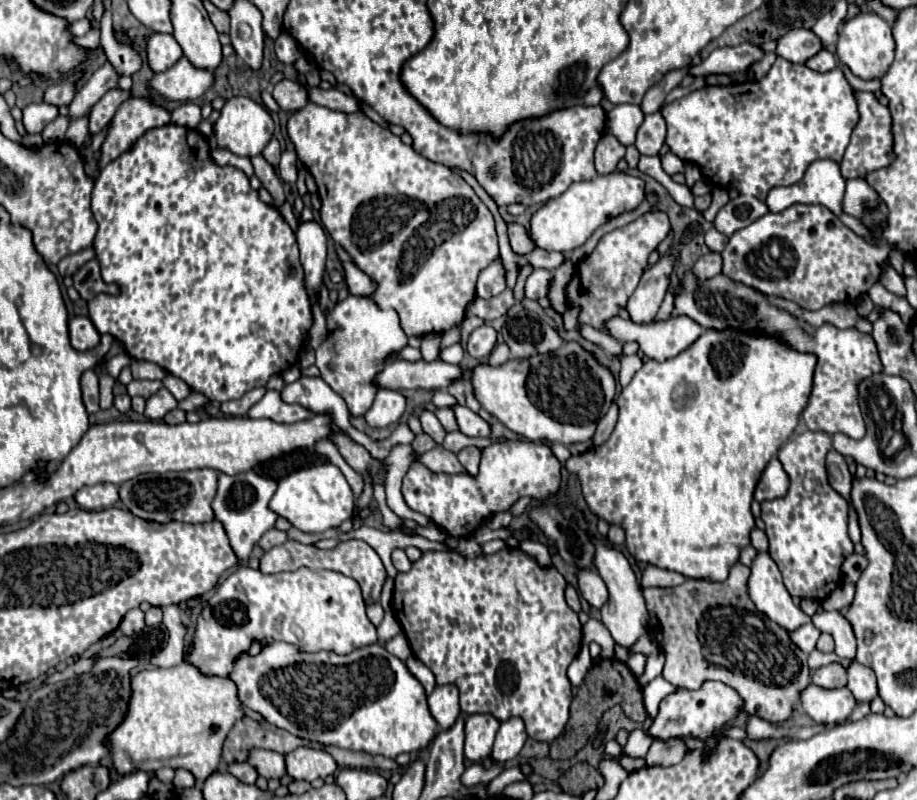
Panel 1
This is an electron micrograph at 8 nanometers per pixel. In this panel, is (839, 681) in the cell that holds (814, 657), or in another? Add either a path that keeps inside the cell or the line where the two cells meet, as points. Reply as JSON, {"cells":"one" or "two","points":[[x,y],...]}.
{"cells":"two","points":[[811,674],[817,668],[830,664],[831,662],[840,662],[846,669]]}

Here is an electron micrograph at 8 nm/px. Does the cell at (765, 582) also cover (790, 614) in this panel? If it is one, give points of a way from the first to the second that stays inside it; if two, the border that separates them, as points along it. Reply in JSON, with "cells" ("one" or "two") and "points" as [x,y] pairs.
{"cells":"one","points":[[765,604]]}

